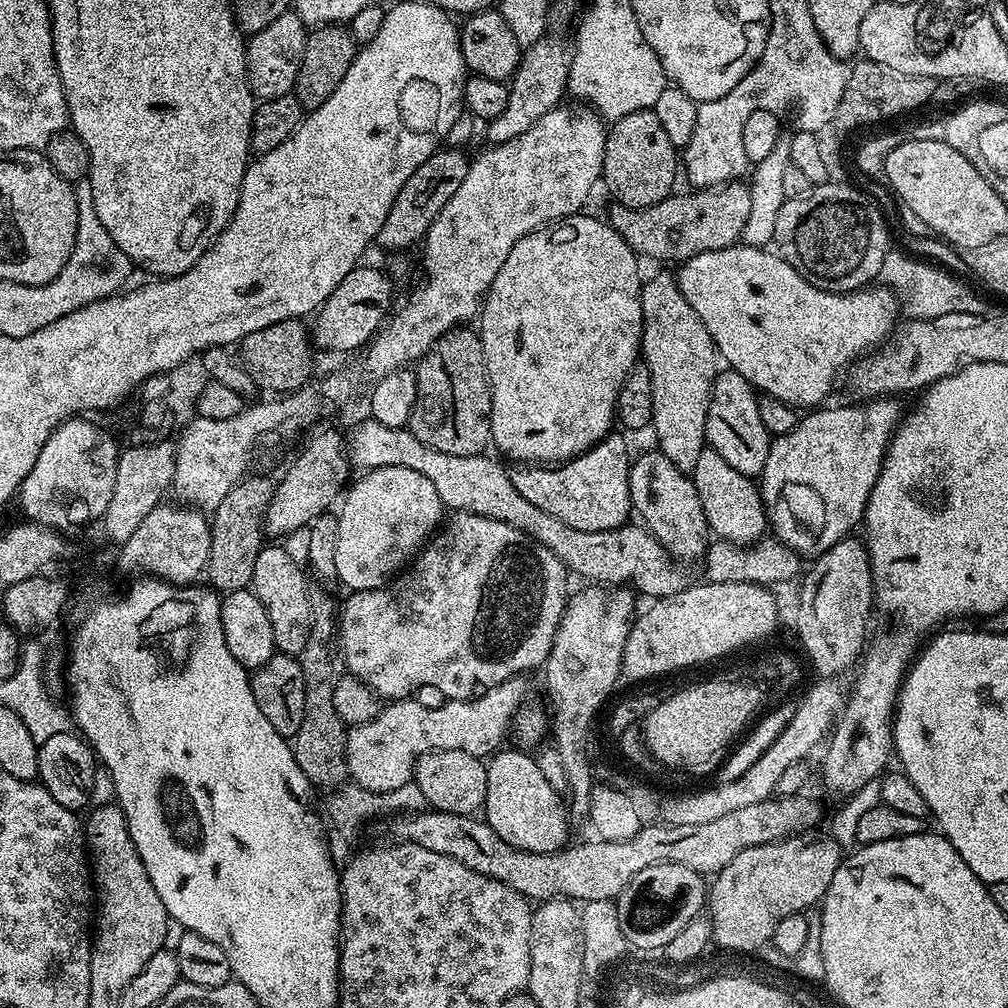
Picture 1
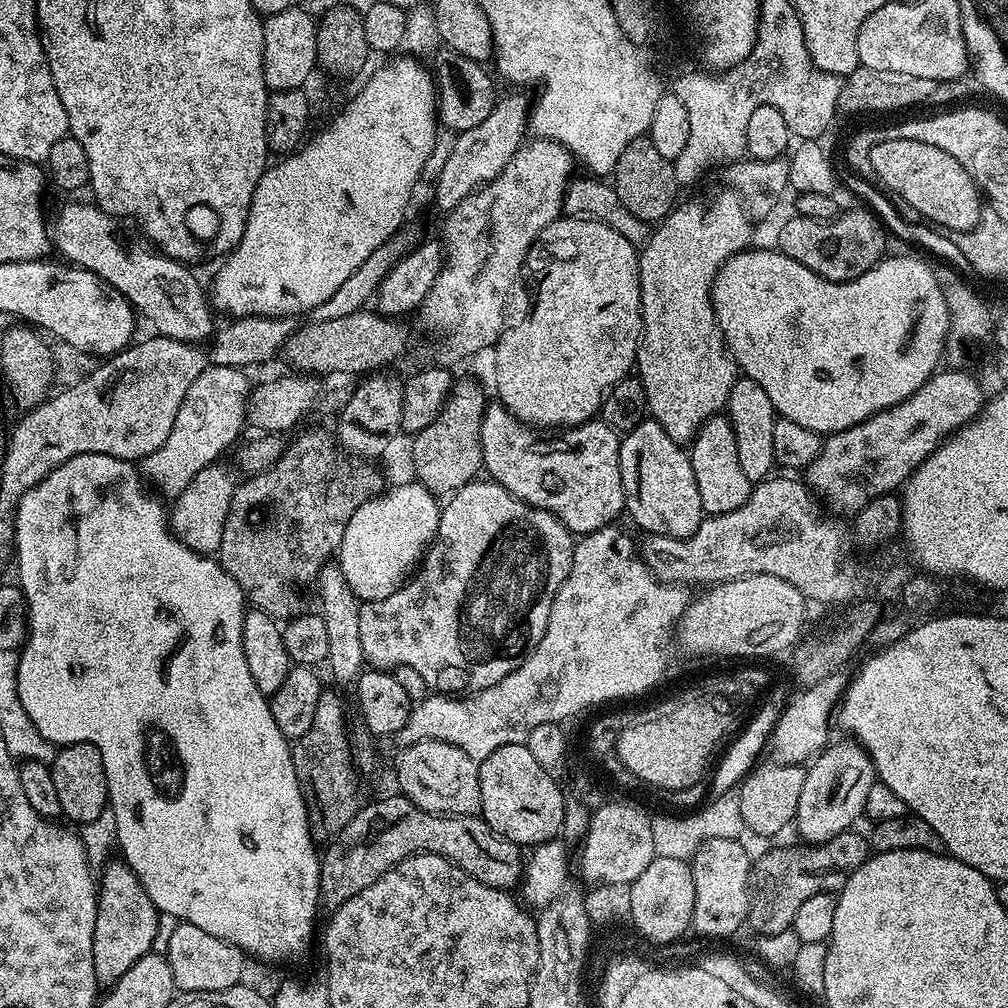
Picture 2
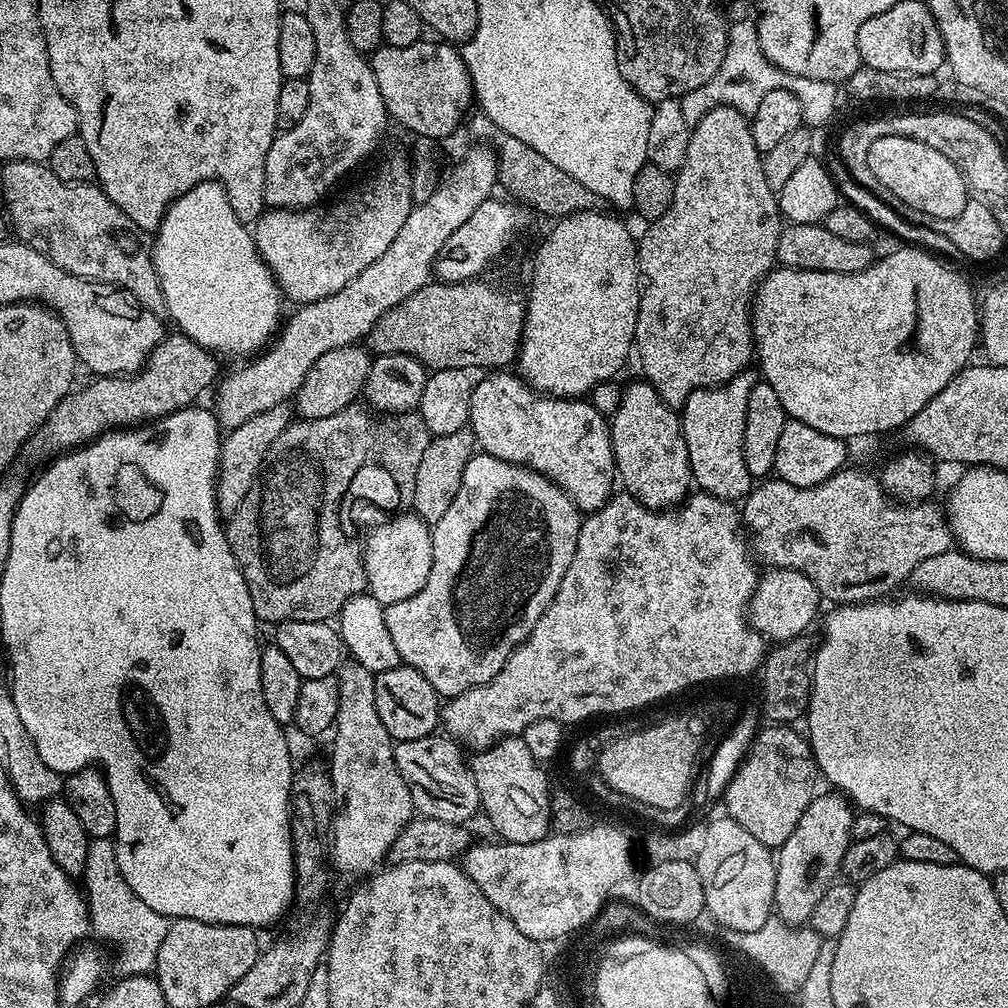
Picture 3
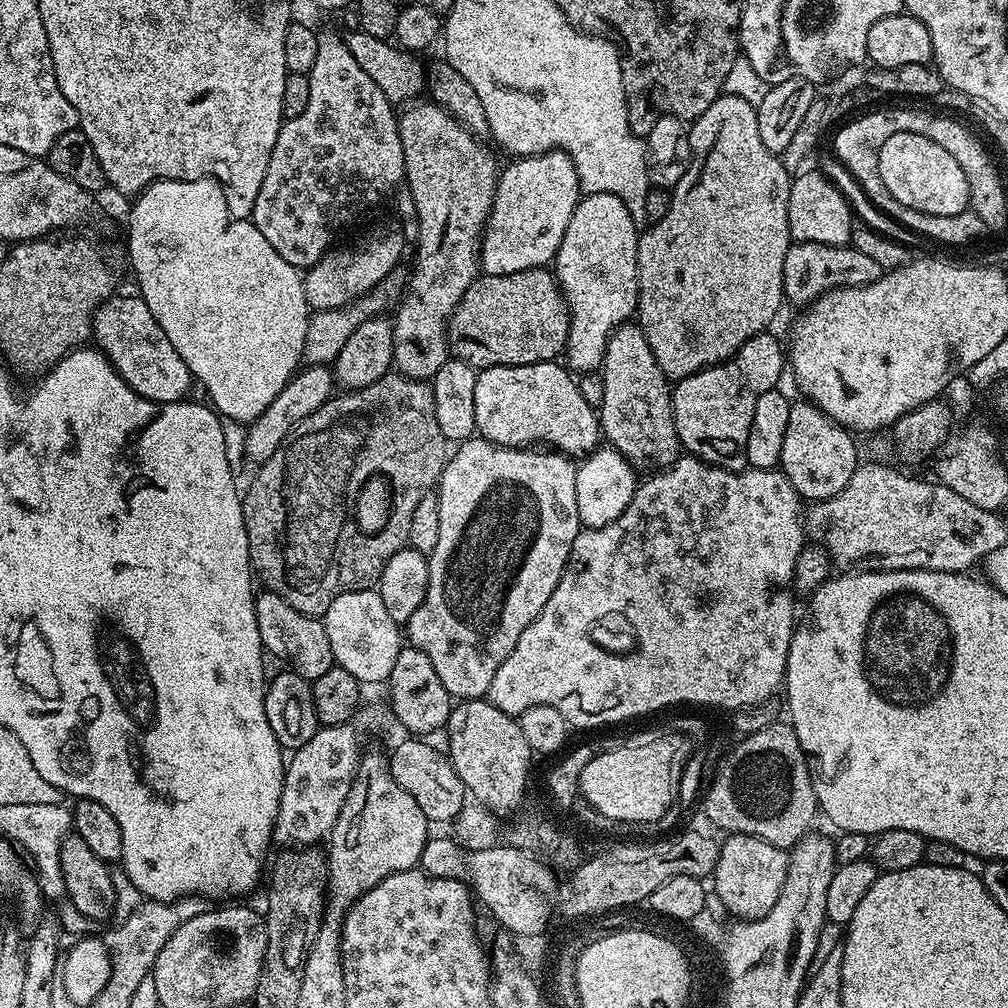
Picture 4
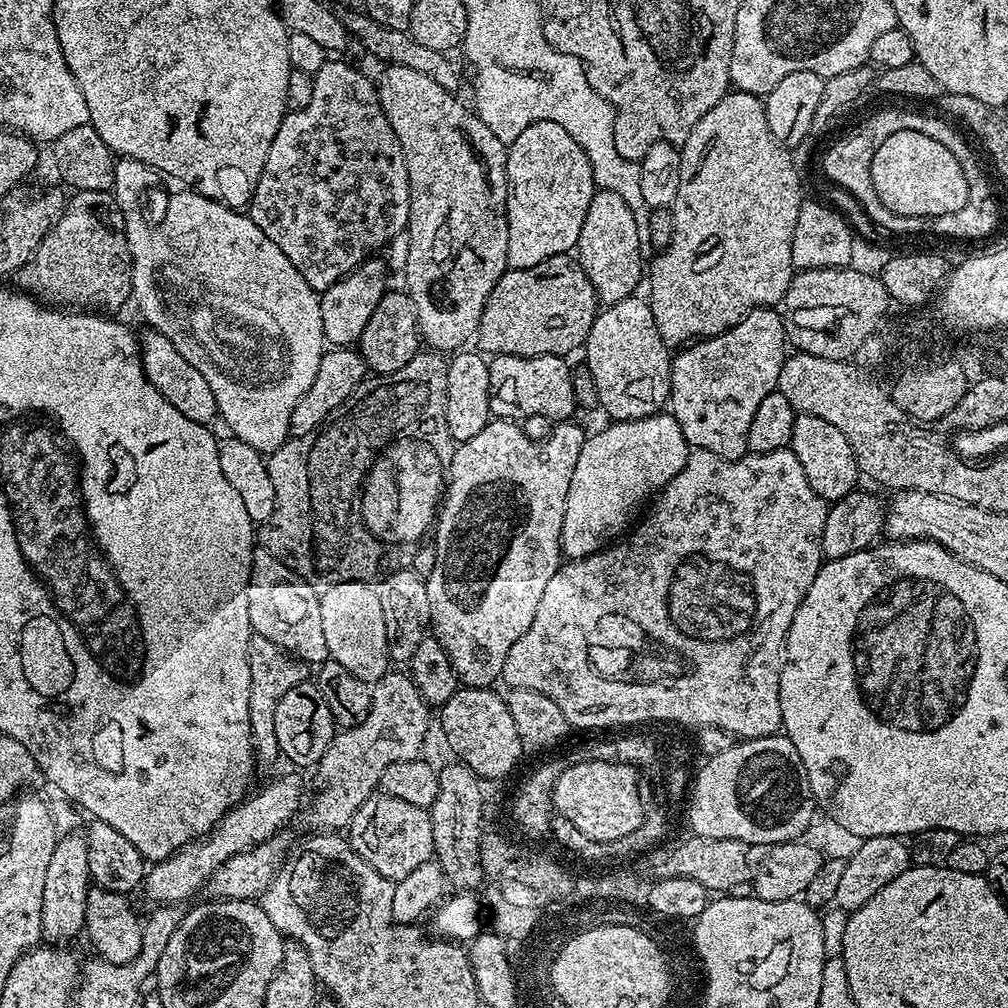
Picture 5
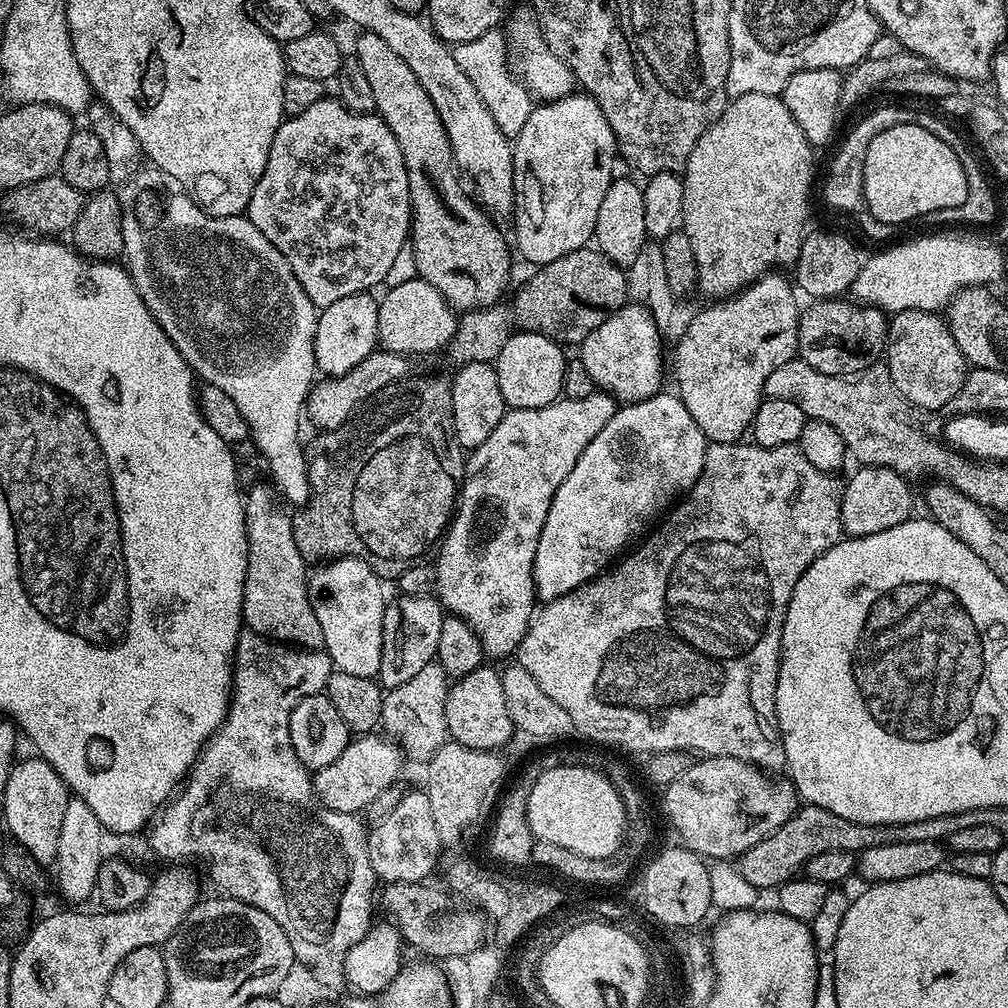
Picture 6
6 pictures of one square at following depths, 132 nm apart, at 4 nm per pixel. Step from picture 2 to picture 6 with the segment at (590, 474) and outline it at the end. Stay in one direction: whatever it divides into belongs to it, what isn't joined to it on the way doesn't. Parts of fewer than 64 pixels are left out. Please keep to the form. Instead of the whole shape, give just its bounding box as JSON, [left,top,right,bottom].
[494,331,566,409]

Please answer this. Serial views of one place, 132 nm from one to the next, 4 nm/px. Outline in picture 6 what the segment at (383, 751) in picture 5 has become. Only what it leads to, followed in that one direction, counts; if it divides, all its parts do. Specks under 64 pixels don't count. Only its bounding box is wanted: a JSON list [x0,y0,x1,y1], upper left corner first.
[380,662,450,762]

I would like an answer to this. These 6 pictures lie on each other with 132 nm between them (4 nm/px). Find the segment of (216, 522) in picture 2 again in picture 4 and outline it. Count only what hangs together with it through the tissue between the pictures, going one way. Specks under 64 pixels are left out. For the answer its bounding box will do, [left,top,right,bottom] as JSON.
[244,364,334,461]

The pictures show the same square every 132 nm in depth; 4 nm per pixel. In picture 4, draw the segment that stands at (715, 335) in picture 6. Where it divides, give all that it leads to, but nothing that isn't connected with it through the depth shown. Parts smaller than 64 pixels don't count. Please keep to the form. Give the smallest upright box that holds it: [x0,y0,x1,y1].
[672,331,786,472]

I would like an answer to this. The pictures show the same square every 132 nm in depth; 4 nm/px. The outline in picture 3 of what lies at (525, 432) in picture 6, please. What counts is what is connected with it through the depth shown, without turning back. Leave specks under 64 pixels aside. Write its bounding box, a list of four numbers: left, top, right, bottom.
[384,456,582,698]

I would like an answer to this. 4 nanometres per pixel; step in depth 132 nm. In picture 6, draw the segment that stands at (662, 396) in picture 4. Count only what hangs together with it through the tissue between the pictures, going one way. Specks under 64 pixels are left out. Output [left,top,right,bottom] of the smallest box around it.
[578,302,664,405]

